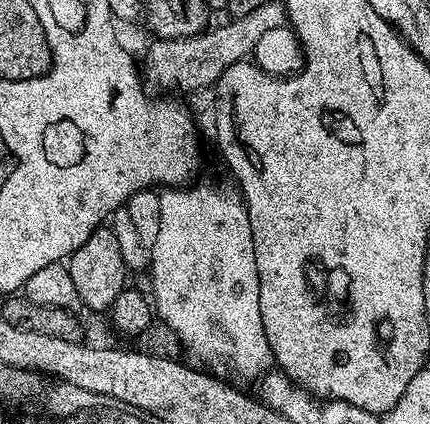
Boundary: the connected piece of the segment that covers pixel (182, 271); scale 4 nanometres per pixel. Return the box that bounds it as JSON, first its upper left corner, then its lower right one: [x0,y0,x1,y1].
[149,182,272,377]

